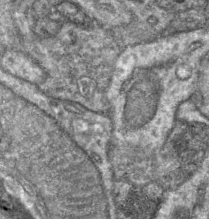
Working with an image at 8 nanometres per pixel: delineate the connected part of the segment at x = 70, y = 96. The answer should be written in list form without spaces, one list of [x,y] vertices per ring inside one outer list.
[[[61,20],[58,33],[52,37],[22,39],[22,50],[36,61],[45,72],[45,80],[37,85],[48,96],[76,102],[85,108],[109,114],[106,98],[114,63],[122,48],[115,41],[111,30],[99,24],[82,26]]]

